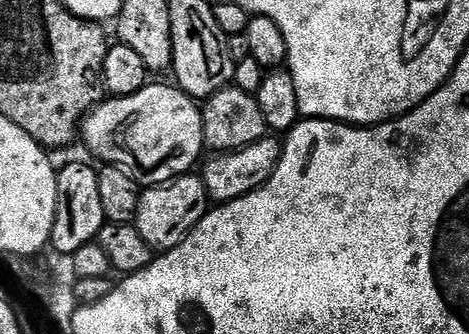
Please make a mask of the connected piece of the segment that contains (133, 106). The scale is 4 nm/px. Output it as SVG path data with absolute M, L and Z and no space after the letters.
M146 84L145 88L140 89L135 95L110 96L102 100L101 104L85 118L79 130L80 140L85 140L86 147L98 157L98 162L125 169L142 187L165 185L169 181L174 181L176 177L186 176L192 170L189 168L197 160L202 160L201 153L206 152L201 105L176 84L153 84Z

